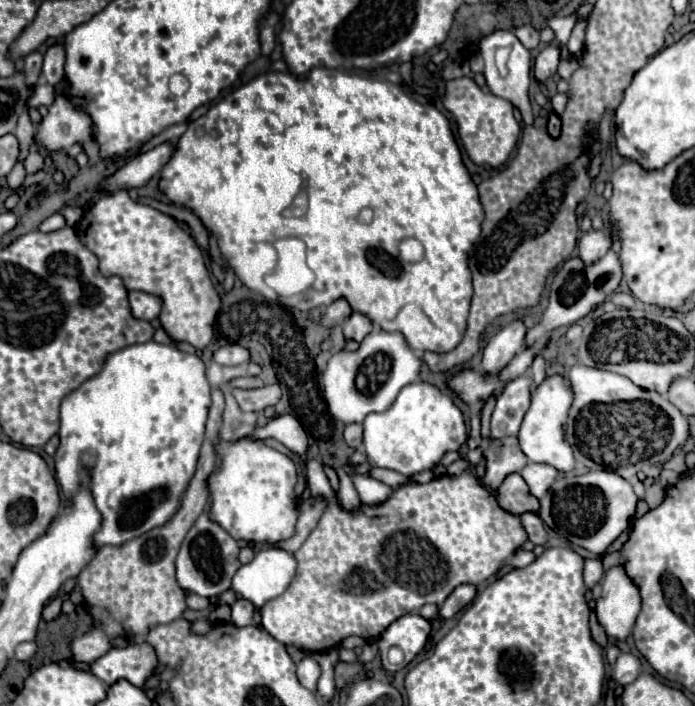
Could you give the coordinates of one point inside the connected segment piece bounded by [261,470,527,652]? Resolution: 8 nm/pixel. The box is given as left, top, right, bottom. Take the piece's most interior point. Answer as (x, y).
(451, 531)

